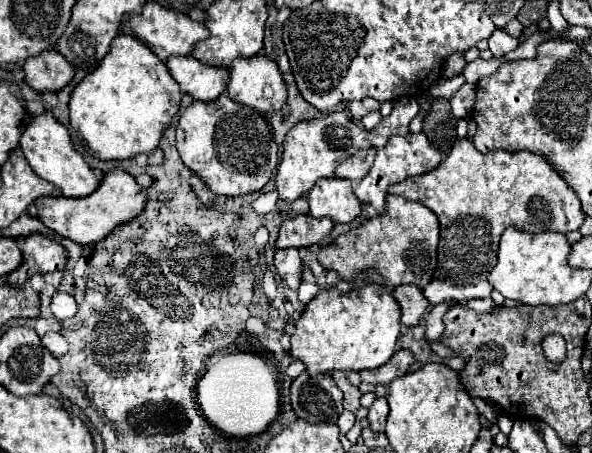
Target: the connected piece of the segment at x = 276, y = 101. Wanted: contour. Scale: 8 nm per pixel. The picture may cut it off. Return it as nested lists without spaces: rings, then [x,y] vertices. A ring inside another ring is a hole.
[[[262,55],[234,61],[234,65],[230,67],[230,83],[228,83],[226,93],[230,95],[230,99],[242,105],[250,105],[254,111],[262,115],[266,115],[268,111],[278,111],[288,99],[288,87],[282,79],[278,65],[272,59],[262,57]]]

